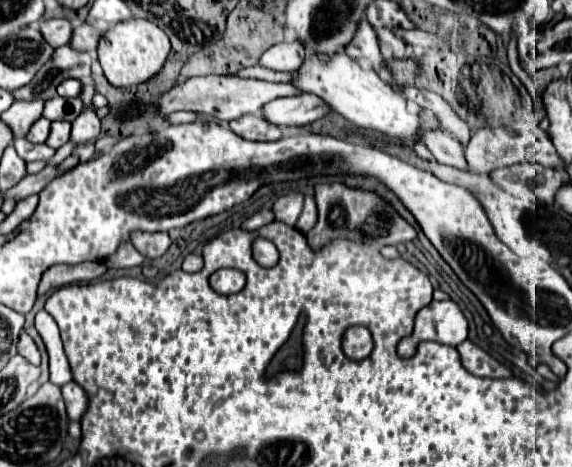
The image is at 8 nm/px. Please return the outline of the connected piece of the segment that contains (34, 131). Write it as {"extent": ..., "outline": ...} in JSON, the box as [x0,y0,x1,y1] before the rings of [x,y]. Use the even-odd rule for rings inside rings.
{"extent":[26,118,50,144],"outline":[[[38,118],[38,122],[34,122],[30,132],[26,134],[26,140],[34,142],[34,144],[42,144],[42,142],[46,142],[48,134],[50,134],[50,120]]]}

